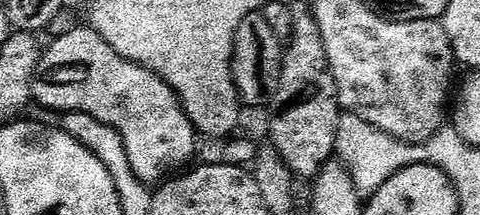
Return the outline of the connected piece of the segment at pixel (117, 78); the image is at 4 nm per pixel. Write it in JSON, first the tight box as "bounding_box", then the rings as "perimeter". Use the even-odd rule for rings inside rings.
{"bounding_box":[33,24,197,183],"perimeter":[[[87,24],[68,36],[67,54],[63,54],[61,43],[52,44],[51,62],[55,65],[51,75],[48,78],[40,77],[35,83],[33,102],[36,107],[44,106],[47,110],[59,110],[58,112],[89,112],[89,116],[101,120],[103,124],[109,124],[125,140],[125,150],[129,152],[129,164],[133,164],[133,172],[137,172],[139,179],[145,183],[162,183],[172,172],[182,171],[188,165],[186,162],[195,154],[197,131],[187,113],[183,111],[183,105],[179,103],[179,95],[165,79],[159,78],[152,70],[129,61],[128,58],[122,58],[96,30]]]}

